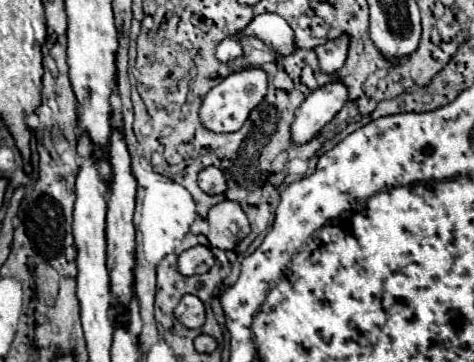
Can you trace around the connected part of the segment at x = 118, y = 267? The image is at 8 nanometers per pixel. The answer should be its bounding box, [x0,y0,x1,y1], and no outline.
[107,130,135,310]

